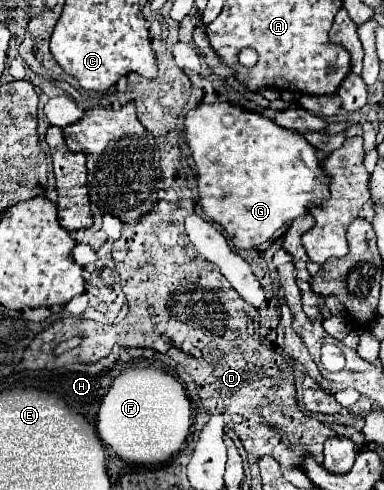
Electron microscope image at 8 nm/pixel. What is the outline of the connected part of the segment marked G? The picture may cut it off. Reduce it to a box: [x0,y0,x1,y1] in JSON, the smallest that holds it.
[185,102,329,248]

